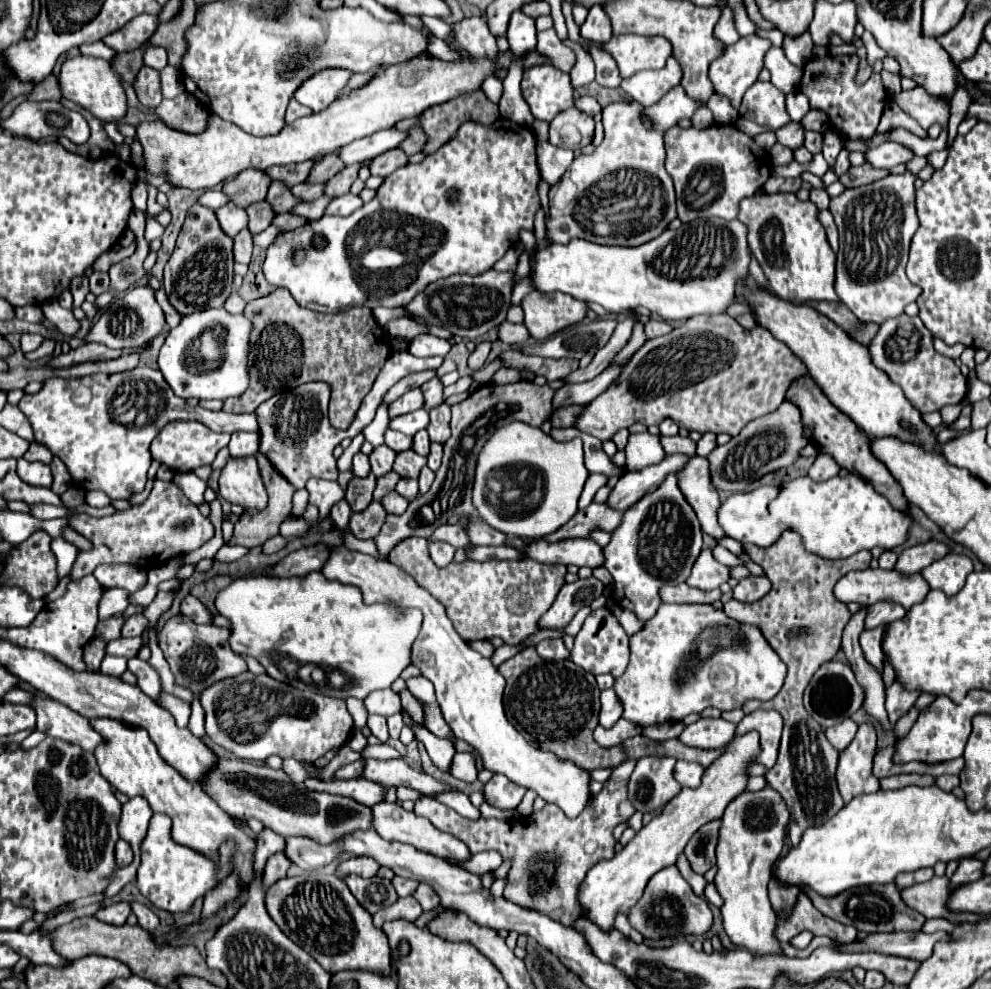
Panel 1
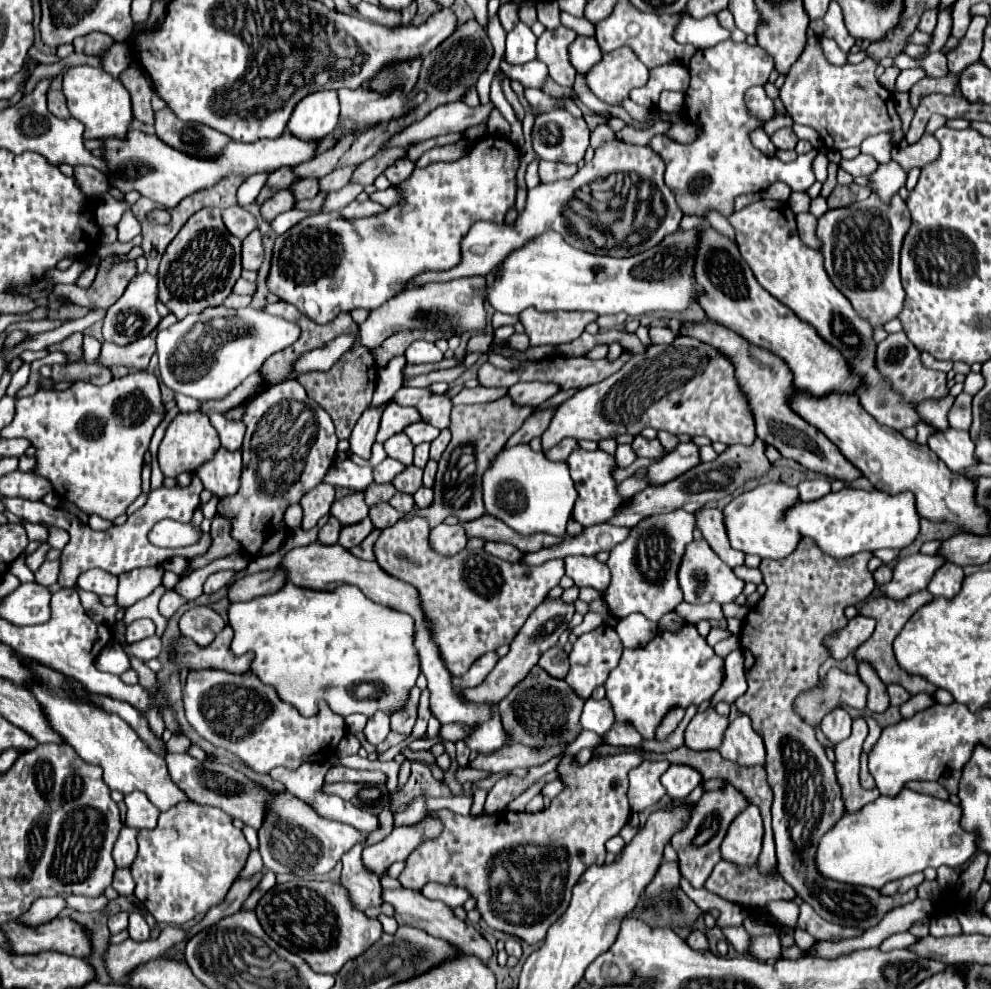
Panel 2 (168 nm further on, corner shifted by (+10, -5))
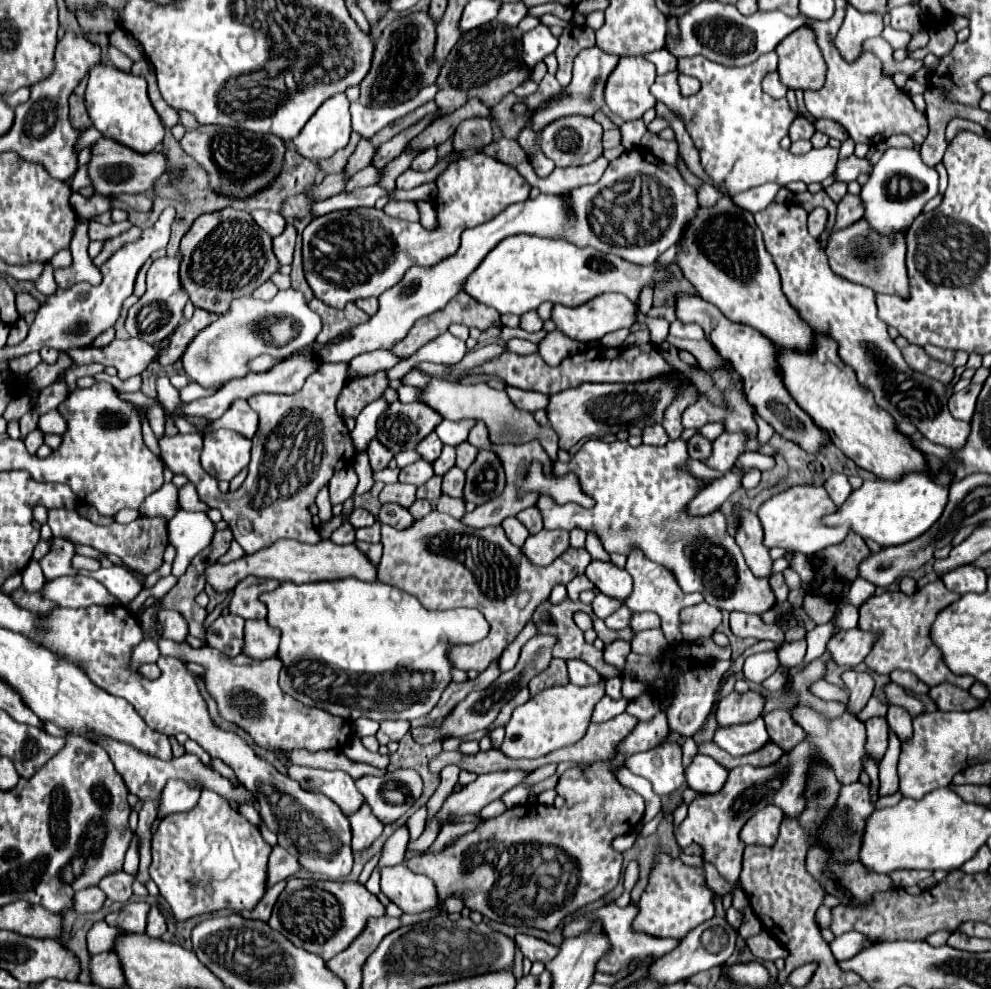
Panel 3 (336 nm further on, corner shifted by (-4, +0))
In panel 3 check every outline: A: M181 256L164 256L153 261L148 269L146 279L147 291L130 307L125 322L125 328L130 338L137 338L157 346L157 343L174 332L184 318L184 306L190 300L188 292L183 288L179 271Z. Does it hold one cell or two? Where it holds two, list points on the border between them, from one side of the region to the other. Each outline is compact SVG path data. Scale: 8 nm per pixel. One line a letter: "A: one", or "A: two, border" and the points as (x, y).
A: one

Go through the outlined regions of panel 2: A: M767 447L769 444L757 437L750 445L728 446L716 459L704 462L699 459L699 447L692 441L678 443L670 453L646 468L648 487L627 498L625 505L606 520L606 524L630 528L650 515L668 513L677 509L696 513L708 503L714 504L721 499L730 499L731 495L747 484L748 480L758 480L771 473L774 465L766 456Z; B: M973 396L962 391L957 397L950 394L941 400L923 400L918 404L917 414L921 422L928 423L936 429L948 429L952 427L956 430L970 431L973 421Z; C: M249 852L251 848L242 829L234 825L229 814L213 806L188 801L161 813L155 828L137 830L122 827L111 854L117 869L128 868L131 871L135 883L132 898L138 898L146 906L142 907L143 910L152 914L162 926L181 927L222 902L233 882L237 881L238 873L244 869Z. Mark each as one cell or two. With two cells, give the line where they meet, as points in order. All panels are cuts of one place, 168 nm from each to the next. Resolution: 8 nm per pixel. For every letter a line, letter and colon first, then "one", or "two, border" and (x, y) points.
A: two, border (701, 461), (669, 481), (648, 487)
B: two, border (956, 397), (947, 413), (947, 420), (950, 426)
C: two, border (139, 830), (136, 834), (136, 854), (129, 869)

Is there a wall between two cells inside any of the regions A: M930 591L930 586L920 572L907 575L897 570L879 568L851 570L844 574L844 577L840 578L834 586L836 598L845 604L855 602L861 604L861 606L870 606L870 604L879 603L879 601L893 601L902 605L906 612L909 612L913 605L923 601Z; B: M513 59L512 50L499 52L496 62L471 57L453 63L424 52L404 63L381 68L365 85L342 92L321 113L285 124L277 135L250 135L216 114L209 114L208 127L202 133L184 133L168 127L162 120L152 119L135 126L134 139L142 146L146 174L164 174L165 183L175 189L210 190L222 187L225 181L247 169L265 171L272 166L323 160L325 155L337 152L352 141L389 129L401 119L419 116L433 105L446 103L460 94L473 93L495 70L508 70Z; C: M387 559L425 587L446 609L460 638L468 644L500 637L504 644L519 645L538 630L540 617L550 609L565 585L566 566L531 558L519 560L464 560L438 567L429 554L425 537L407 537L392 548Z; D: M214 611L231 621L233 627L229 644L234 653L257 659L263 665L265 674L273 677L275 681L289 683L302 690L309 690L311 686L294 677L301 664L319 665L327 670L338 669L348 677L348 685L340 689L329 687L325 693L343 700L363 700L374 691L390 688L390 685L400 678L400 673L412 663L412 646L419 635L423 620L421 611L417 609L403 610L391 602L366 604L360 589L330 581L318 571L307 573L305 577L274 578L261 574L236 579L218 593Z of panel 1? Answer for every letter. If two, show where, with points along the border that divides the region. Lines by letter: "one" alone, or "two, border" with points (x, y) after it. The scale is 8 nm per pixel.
A: one
B: one
C: one
D: one

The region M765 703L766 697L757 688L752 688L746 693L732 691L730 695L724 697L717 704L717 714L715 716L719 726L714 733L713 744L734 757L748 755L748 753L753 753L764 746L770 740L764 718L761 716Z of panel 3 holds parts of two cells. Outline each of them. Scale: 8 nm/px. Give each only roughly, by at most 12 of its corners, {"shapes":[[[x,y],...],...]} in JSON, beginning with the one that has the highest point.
{"shapes":[[[732,691],[717,704],[717,725],[756,721],[766,697]],[[762,716],[716,729],[717,748],[734,757],[753,753],[768,736]]]}

